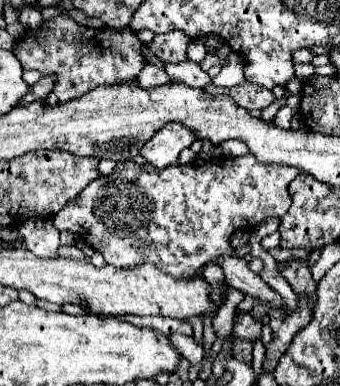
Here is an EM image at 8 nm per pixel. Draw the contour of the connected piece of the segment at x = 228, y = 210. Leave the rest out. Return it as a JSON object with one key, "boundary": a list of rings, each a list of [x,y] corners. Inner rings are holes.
{"boundary":[[[251,153],[167,169],[121,161],[111,175],[97,177],[71,199],[55,215],[55,227],[85,239],[115,267],[149,261],[173,277],[193,277],[205,263],[217,261],[229,287],[271,309],[285,309],[281,295],[263,283],[245,259],[233,255],[229,239],[237,229],[253,229],[267,217],[283,217],[291,207],[287,187],[297,173],[283,165],[263,165]]]}

